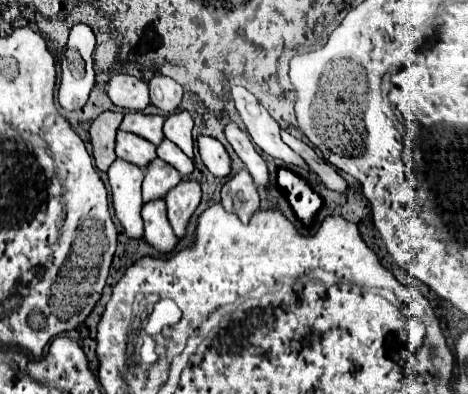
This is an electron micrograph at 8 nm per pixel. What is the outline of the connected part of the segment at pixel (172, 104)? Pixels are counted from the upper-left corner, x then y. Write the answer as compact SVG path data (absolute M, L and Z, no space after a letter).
M154 76L150 80L150 98L164 114L174 114L182 106L182 86L168 76Z

